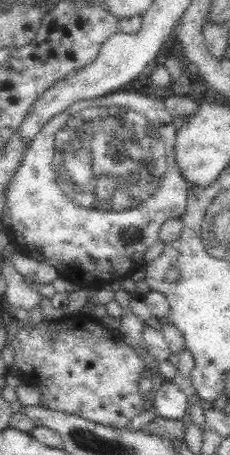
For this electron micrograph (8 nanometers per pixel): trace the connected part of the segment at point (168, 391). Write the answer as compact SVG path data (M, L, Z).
M165 380L151 401L156 415L169 419L181 419L187 411L189 398L173 380Z

